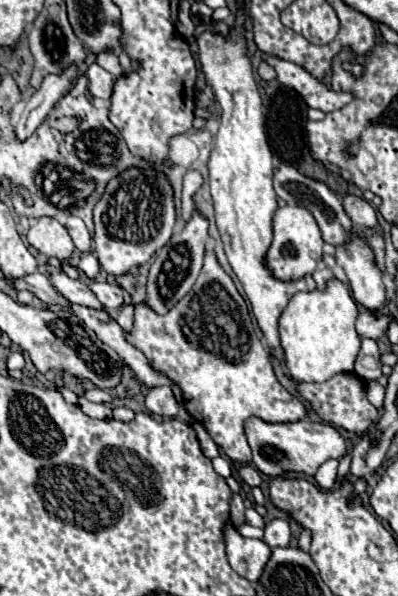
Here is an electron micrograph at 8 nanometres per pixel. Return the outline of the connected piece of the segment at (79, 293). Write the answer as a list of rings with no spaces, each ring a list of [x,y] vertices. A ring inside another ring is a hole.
[[[50,272],[48,278],[50,278],[54,290],[60,296],[64,296],[68,302],[88,306],[88,308],[102,308],[98,298],[92,294],[92,290],[88,288],[88,284],[84,280],[68,278],[64,272]]]

